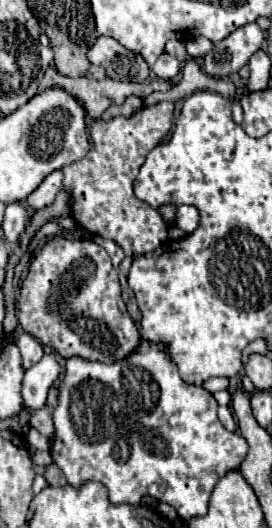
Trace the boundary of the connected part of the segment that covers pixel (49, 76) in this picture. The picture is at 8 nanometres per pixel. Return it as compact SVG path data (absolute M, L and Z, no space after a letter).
M54 65L48 67L44 79L40 81L40 91L44 91L50 85L60 85L80 103L84 103L88 117L90 119L100 119L100 115L110 107L110 105L122 105L126 97L138 95L144 99L152 91L166 91L172 87L170 81L146 81L146 83L118 83L112 79L94 79L92 75L86 77L66 77L56 71Z

